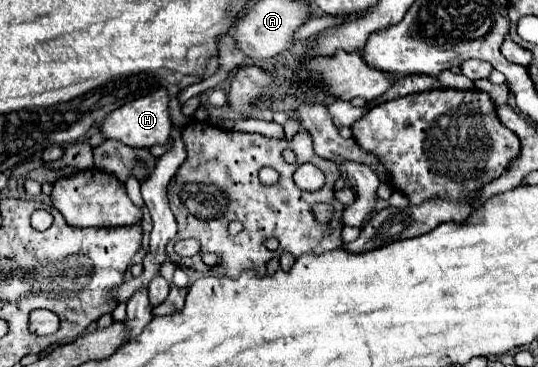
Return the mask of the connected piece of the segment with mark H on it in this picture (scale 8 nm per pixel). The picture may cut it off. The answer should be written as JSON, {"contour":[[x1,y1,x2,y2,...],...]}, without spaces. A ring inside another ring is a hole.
{"contour":[[162,87,150,95,138,97,130,101,128,105,122,105,106,115,106,119,100,125,100,133,106,139,122,141,130,147,152,147,152,145,164,145,170,137,172,121,168,115,168,91]]}

